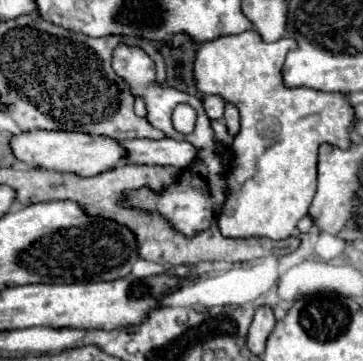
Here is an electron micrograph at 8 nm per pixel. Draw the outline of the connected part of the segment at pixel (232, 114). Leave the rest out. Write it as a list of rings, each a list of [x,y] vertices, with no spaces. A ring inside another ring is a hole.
[[[226,104],[226,112],[224,112],[224,122],[228,126],[228,132],[232,136],[236,136],[240,132],[240,112],[234,104]]]

